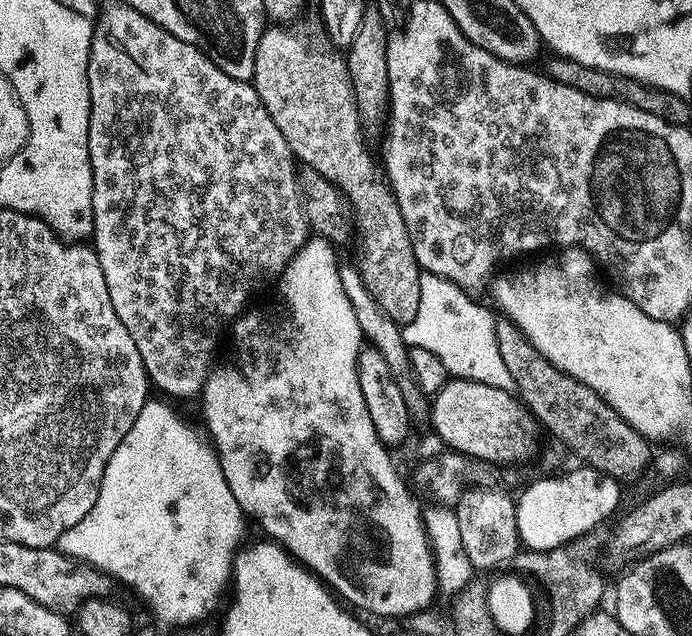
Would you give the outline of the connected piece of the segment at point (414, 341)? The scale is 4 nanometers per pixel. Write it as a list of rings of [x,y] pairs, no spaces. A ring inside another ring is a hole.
[[[421,271],[418,314],[403,325],[404,340],[409,349],[422,347],[439,356],[453,377],[511,389],[510,370],[506,370],[506,362],[502,362],[498,351],[497,317],[472,299],[476,298],[446,276]]]

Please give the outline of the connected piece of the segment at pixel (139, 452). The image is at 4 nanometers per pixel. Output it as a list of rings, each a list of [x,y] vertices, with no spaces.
[[[149,398],[142,406],[138,418],[134,418],[134,426],[130,426],[130,430],[124,435],[122,442],[118,442],[118,450],[114,450],[114,454],[110,454],[110,462],[104,471],[104,477],[92,509],[80,522],[70,526],[62,533],[58,541],[58,548],[73,561],[83,562],[85,565],[99,568],[116,576],[120,574],[134,583],[136,587],[147,592],[154,607],[161,608],[162,611],[169,612],[172,616],[200,616],[203,612],[211,610],[216,599],[223,594],[227,584],[229,587],[230,577],[234,572],[234,557],[241,547],[240,539],[244,536],[244,523],[246,523],[244,511],[238,506],[238,502],[226,482],[224,471],[220,465],[220,457],[214,451],[213,445],[208,442],[203,444],[195,430],[183,424],[170,405],[163,404],[156,398]]]

